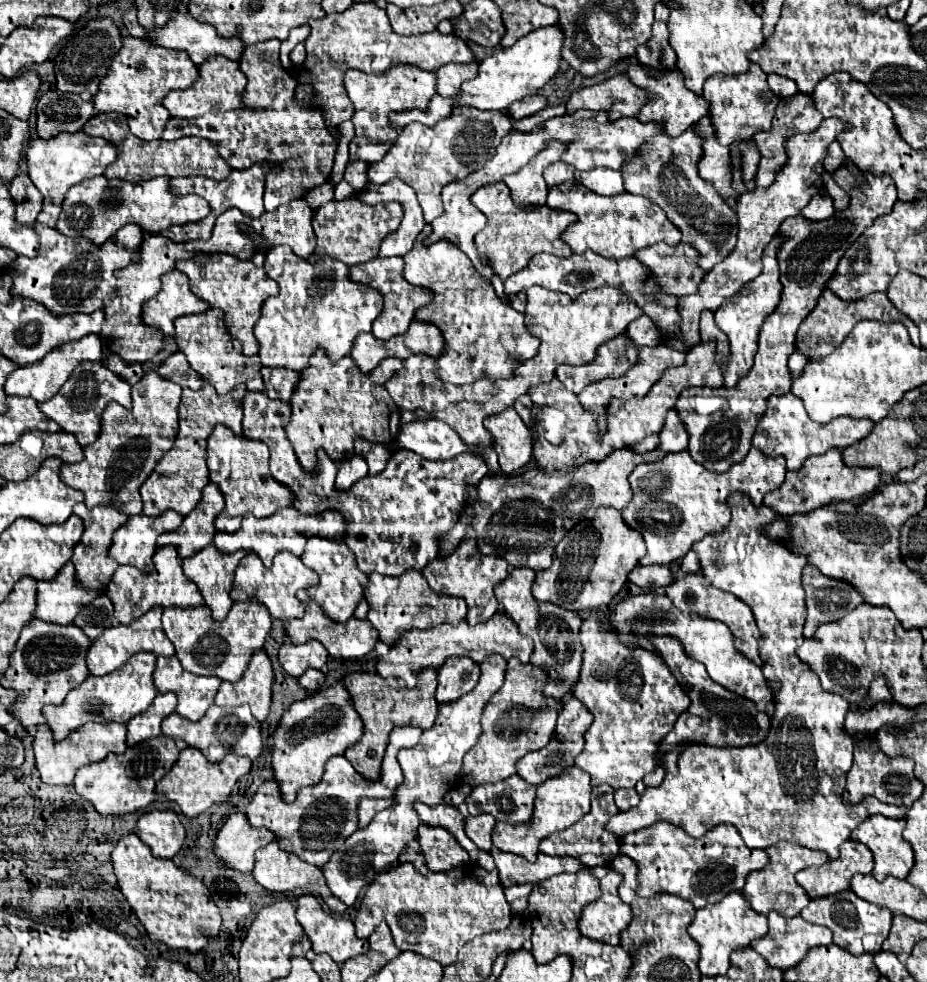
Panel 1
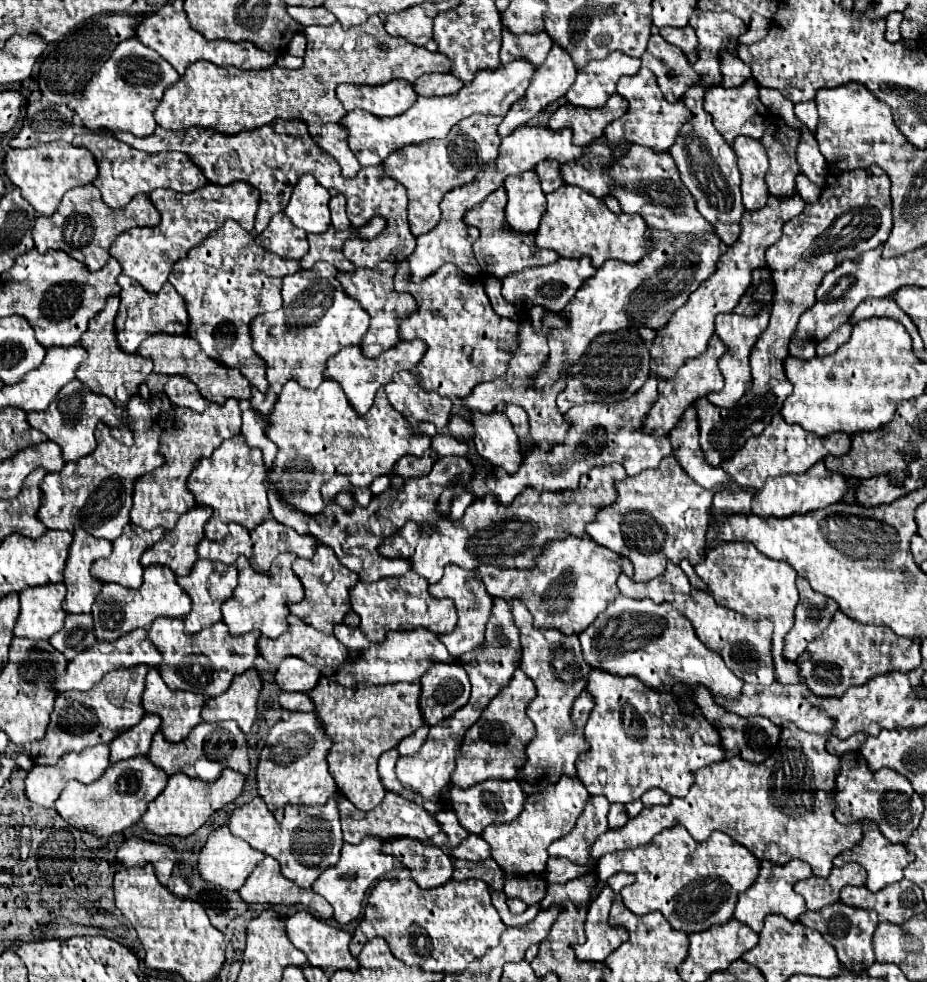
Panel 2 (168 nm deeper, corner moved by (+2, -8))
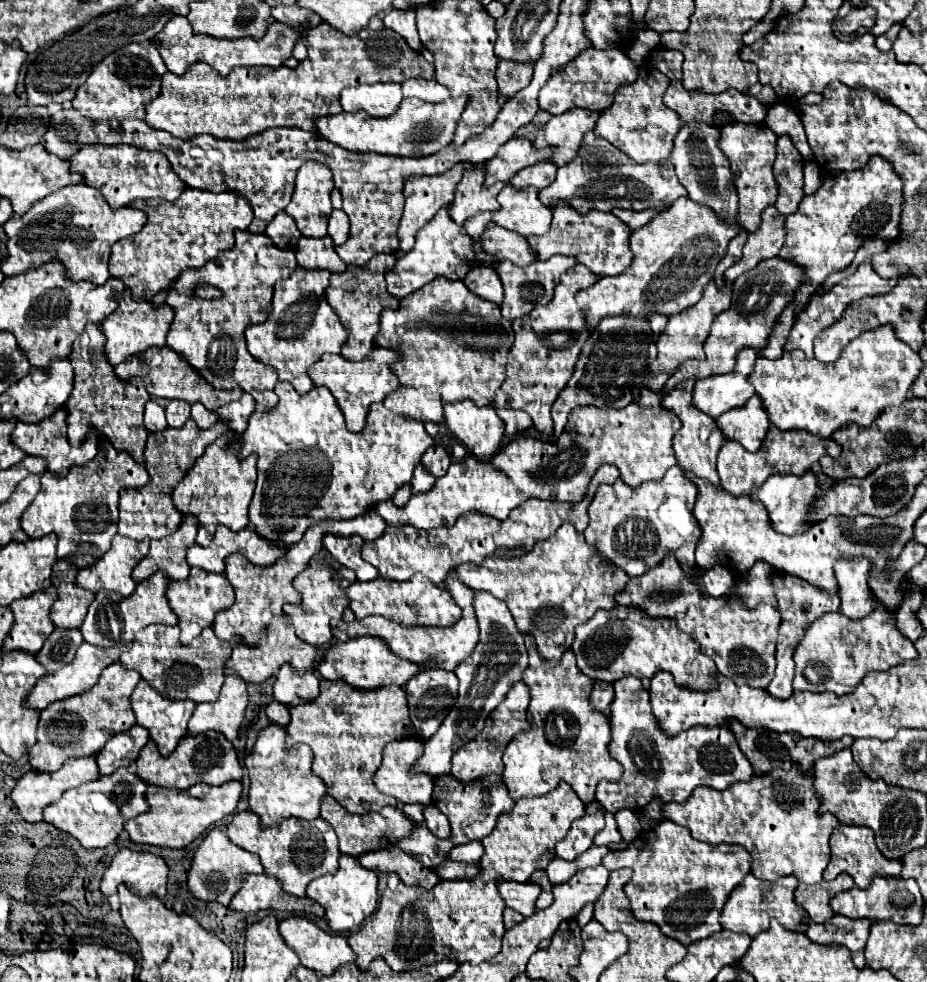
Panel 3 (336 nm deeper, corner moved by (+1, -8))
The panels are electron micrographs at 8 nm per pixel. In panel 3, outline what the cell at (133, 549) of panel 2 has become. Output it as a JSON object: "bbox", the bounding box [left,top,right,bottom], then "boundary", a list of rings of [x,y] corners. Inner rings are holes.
{"bbox":[75,535,143,597],"boundary":[[[115,535],[111,541],[111,549],[87,569],[81,569],[75,577],[75,585],[99,593],[99,591],[115,591],[123,597],[129,597],[135,591],[135,581],[131,579],[131,571],[137,561],[143,557],[143,547],[139,543]]]}

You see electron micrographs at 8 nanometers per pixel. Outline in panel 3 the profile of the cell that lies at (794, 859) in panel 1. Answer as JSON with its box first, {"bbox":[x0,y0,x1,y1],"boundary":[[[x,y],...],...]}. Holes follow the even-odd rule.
{"bbox":[719,873,809,939],"boundary":[[[749,873],[731,891],[731,895],[727,899],[727,905],[723,907],[723,913],[719,917],[721,927],[727,929],[727,931],[745,933],[745,935],[749,935],[753,939],[757,933],[761,933],[761,931],[765,931],[769,927],[769,917],[775,917],[785,929],[797,931],[797,933],[805,933],[807,925],[809,925],[809,917],[793,901],[793,891],[795,891],[797,883],[799,881],[795,881],[795,877],[781,877],[779,881],[769,885],[767,881],[759,881],[757,877],[751,877],[751,873]]]}

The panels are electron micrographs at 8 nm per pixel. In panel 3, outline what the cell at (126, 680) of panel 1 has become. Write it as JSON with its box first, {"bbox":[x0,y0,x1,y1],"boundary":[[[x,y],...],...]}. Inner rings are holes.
{"bbox":[29,663,139,773],"boundary":[[[113,663],[87,693],[55,701],[43,709],[39,715],[37,743],[29,749],[29,765],[35,771],[53,773],[65,763],[65,759],[95,755],[113,735],[131,729],[135,725],[135,715],[131,713],[129,695],[139,681],[139,673],[125,671],[121,663]]]}

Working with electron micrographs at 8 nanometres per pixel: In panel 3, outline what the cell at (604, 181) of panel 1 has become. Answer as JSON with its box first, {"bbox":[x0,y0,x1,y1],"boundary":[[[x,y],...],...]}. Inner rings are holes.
{"bbox":[613,209,661,231],"boundary":[[[615,209],[615,211],[613,211],[613,215],[615,215],[617,219],[623,219],[625,225],[627,225],[631,231],[643,227],[643,225],[649,223],[653,217],[657,217],[659,213],[661,213],[661,211],[657,211],[657,209],[647,209],[647,211],[621,211],[621,209]]]}

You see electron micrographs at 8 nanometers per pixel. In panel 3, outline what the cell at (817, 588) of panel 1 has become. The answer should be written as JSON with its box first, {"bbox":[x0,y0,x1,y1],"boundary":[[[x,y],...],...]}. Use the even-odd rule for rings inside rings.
{"bbox":[767,575,839,699],"boundary":[[[773,575],[771,581],[773,581],[773,587],[775,587],[775,595],[777,595],[777,601],[779,601],[779,613],[781,613],[783,621],[781,621],[781,627],[779,627],[779,641],[777,641],[777,669],[775,669],[775,677],[767,685],[767,693],[777,697],[777,699],[787,699],[793,693],[791,681],[793,681],[793,671],[795,671],[795,665],[793,665],[795,645],[799,645],[803,633],[807,631],[807,627],[815,619],[819,619],[827,611],[837,611],[839,609],[839,599],[819,591],[817,587],[809,585],[807,581],[801,581],[799,577],[777,577],[777,575]]]}

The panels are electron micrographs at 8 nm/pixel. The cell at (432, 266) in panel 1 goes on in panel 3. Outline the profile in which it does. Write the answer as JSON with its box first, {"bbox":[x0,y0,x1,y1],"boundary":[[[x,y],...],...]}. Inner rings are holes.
{"bbox":[373,277,511,407],"boundary":[[[439,277],[431,283],[427,283],[423,289],[417,289],[415,293],[407,295],[401,303],[399,303],[399,309],[397,311],[383,311],[381,313],[381,321],[379,321],[379,333],[375,335],[373,339],[373,345],[375,347],[385,347],[385,349],[393,349],[399,353],[399,361],[393,361],[389,367],[391,371],[397,375],[399,383],[405,385],[405,387],[425,387],[425,389],[435,389],[437,393],[441,393],[441,399],[443,403],[459,403],[459,401],[473,401],[475,405],[479,407],[485,407],[485,405],[491,405],[493,399],[495,399],[495,391],[501,387],[501,383],[505,381],[505,355],[507,355],[507,347],[501,347],[497,349],[497,339],[489,339],[489,333],[481,333],[481,321],[487,321],[487,323],[493,323],[497,325],[497,333],[493,335],[499,335],[503,337],[503,341],[511,335],[511,321],[507,321],[501,313],[499,313],[499,305],[491,303],[491,301],[485,301],[477,295],[473,295],[469,289],[465,289],[463,281],[447,281],[445,277]],[[477,319],[477,333],[473,333],[473,327],[471,333],[467,335],[465,333],[465,325],[473,325],[473,321]]]}

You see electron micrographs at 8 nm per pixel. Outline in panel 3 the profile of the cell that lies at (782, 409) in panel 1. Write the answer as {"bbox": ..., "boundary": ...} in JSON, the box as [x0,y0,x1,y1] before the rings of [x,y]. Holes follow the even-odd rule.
{"bbox":[717,425,841,495],"boundary":[[[769,425],[767,437],[763,439],[763,445],[757,453],[749,453],[743,449],[743,445],[735,441],[725,441],[719,457],[717,457],[717,473],[721,479],[721,489],[733,495],[749,495],[755,485],[761,485],[769,475],[781,473],[781,475],[803,475],[813,469],[813,465],[823,457],[823,451],[831,457],[839,457],[841,449],[831,439],[821,439],[811,433],[803,431],[791,431],[783,433],[781,429],[775,429],[775,425]]]}

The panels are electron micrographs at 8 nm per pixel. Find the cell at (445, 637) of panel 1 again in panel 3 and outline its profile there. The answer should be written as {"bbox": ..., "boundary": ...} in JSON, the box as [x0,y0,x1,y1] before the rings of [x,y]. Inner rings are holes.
{"bbox":[317,637,419,691],"boundary":[[[357,637],[347,643],[337,641],[325,651],[323,659],[317,663],[317,673],[323,679],[342,680],[349,683],[351,687],[363,689],[363,691],[379,689],[383,685],[403,687],[407,683],[407,679],[411,679],[413,673],[417,673],[417,671],[419,671],[417,665],[411,665],[411,661],[403,661],[401,657],[391,655],[387,645],[383,645],[383,641],[379,641],[375,637]]]}

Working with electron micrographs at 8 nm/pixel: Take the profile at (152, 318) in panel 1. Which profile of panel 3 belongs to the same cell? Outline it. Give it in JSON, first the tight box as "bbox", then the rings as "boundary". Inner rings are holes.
{"bbox":[99,289,171,365],"boundary":[[[127,289],[123,293],[119,293],[117,301],[119,301],[117,309],[99,325],[99,329],[107,337],[105,357],[111,365],[117,365],[131,355],[139,355],[139,353],[147,351],[149,347],[165,345],[167,329],[171,325],[171,309],[167,309],[167,305],[153,307],[149,301],[133,301],[133,297]]]}

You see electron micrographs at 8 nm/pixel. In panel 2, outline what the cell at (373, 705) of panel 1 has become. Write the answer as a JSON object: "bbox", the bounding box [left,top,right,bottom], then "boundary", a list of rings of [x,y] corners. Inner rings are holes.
{"bbox":[310,677,424,811],"boundary":[[[320,677],[318,685],[310,691],[310,697],[314,699],[320,721],[326,725],[326,731],[334,737],[334,749],[330,751],[330,757],[328,757],[330,773],[334,775],[338,789],[342,789],[346,799],[350,799],[358,809],[370,811],[386,795],[386,789],[384,789],[380,773],[378,773],[378,757],[384,751],[394,749],[394,745],[398,745],[398,741],[402,741],[406,735],[414,733],[416,729],[420,729],[424,725],[424,715],[420,709],[420,691],[422,691],[420,683],[394,683],[394,685],[382,685],[382,687],[370,685],[370,687],[352,689],[352,687],[334,683],[328,677]]]}

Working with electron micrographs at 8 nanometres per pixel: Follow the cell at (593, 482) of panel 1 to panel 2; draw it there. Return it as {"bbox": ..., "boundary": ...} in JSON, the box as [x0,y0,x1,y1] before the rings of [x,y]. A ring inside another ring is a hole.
{"bbox":[382,465,626,583],"boundary":[[[604,465],[604,467],[596,467],[596,469],[588,471],[580,479],[580,487],[574,491],[540,491],[538,493],[538,489],[526,487],[508,505],[498,503],[494,495],[486,495],[486,497],[474,501],[474,505],[466,507],[466,513],[464,513],[462,521],[458,521],[458,525],[434,525],[434,529],[426,529],[426,525],[408,521],[402,529],[398,529],[398,533],[394,533],[394,537],[390,537],[390,541],[384,541],[382,553],[386,553],[386,557],[410,557],[410,561],[414,561],[414,571],[418,575],[422,575],[428,583],[436,583],[442,577],[442,567],[446,567],[448,563],[460,565],[462,569],[476,569],[480,565],[530,569],[536,565],[536,557],[542,555],[542,551],[546,549],[548,543],[566,539],[570,535],[582,537],[586,531],[584,525],[594,521],[598,511],[602,511],[606,505],[614,503],[616,483],[624,481],[624,479],[626,479],[626,471],[622,465]]]}

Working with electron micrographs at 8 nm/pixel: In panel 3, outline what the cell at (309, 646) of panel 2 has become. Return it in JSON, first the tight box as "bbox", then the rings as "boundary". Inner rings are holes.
{"bbox":[225,615,317,683],"boundary":[[[279,615],[279,617],[271,619],[271,625],[267,625],[267,637],[263,641],[259,641],[255,647],[251,647],[251,649],[245,645],[233,647],[231,657],[225,661],[225,669],[231,669],[245,683],[263,683],[265,679],[275,675],[283,663],[289,663],[297,671],[311,669],[317,661],[315,655],[317,655],[317,651],[313,647],[309,647],[305,641],[299,641],[299,637],[295,637],[295,633],[291,633],[291,625],[287,625],[287,621],[283,621],[283,615]]]}

